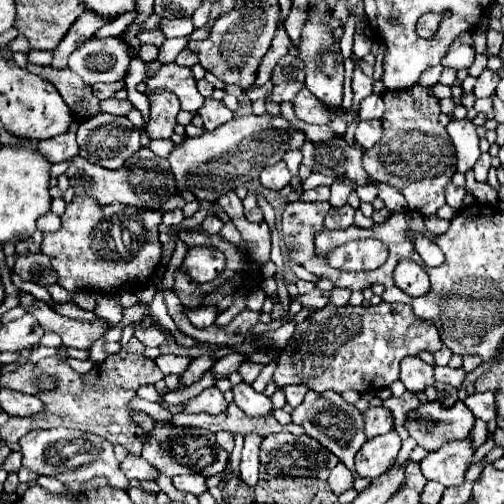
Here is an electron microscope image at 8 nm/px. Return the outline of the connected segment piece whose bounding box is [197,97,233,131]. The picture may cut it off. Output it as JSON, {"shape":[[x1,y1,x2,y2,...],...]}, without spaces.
{"shape":[[213,97,205,99,205,105,197,111,197,115,201,115,203,127,209,129,209,131,213,131,219,125,223,125,223,123,233,119,233,111,229,111,221,101,215,101]]}

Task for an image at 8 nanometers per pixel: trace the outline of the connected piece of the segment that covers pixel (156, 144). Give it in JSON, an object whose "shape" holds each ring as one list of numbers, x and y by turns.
{"shape":[[161,139,161,141,151,141,151,143,149,143,149,149,151,149,153,153,157,153,159,157,167,157,173,147,175,147,175,143,171,143,169,139]]}

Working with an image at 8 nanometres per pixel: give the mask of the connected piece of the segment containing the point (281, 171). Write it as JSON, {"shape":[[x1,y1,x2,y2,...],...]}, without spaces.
{"shape":[[279,161,277,165,265,167,261,171,261,183,267,189,283,189,289,183,289,179,291,179,291,173,289,173,285,161]]}

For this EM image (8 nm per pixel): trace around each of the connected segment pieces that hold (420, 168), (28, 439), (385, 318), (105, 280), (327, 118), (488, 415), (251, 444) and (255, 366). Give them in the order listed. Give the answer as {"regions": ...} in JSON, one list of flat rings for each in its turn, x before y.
{"regions":[[[411,87,401,91,383,91,383,139,363,155,363,167,377,183,387,183,399,189,411,211,421,215,435,215,445,205,445,185,457,171,457,159,445,127,437,123,437,99,429,95,429,87]],[[67,427,47,429,47,431,31,431,19,441,21,455,23,455,23,467,29,467,37,471,39,475,53,475,59,481,73,483,73,481,91,481,97,475,105,475,109,479,111,487,129,489,129,479,121,475,119,461,113,453,113,445,97,435,81,433]],[[379,303,379,305,325,305,309,319,297,325,291,341,281,349,273,381,279,387,301,383,315,393,347,389,359,393,375,393,399,379,399,361,421,351,435,353,443,347,439,331,433,323,415,317,411,305]],[[75,195,73,201,67,205,63,217,61,217,61,223,63,223,61,229,55,231,55,233,43,233,41,253,45,253,45,255,51,259,51,267,53,267,55,273,57,273,57,283,59,283,61,287,65,287,67,291,91,289,91,291,105,293,105,291,119,289,119,287,125,285,125,283,135,283,137,277,139,277,139,283,147,283,147,281,151,281,151,279,155,277,155,267,157,267,157,263,159,263,159,259,161,259,161,245,159,245,159,225,161,225,161,219,163,219,163,211,141,211,141,209,133,209,133,207,129,207,129,205,123,205,123,239,121,239,121,243,119,243,119,241,115,241,115,239,111,237,111,233,113,233,113,231,111,231,111,225,113,225,113,223,109,223,109,221,113,221,113,219,105,219,105,215,103,215,103,207,101,207,97,201,93,201,93,197,81,197,81,195]],[[303,87,301,93,297,93,297,97,293,97,291,103,293,103,293,109,295,109,297,119,301,119,305,123,327,125,337,115,335,111,327,109,317,97,313,97,313,93,307,87]],[[489,391,467,395,465,405,481,421,491,421,497,417,497,401,495,401,495,395]],[[249,433,245,435,245,447,243,447,243,457,241,457,241,467,239,467,239,475,241,481,249,487,255,489,257,485,257,473,259,473,259,445,261,445,263,437]],[[243,361,241,365,239,365,239,369,237,369,237,373,243,377,243,381,245,383,253,383,255,379,257,379,257,375,261,373,261,369,263,369,263,365,259,365,259,363,251,363,251,361]]]}

